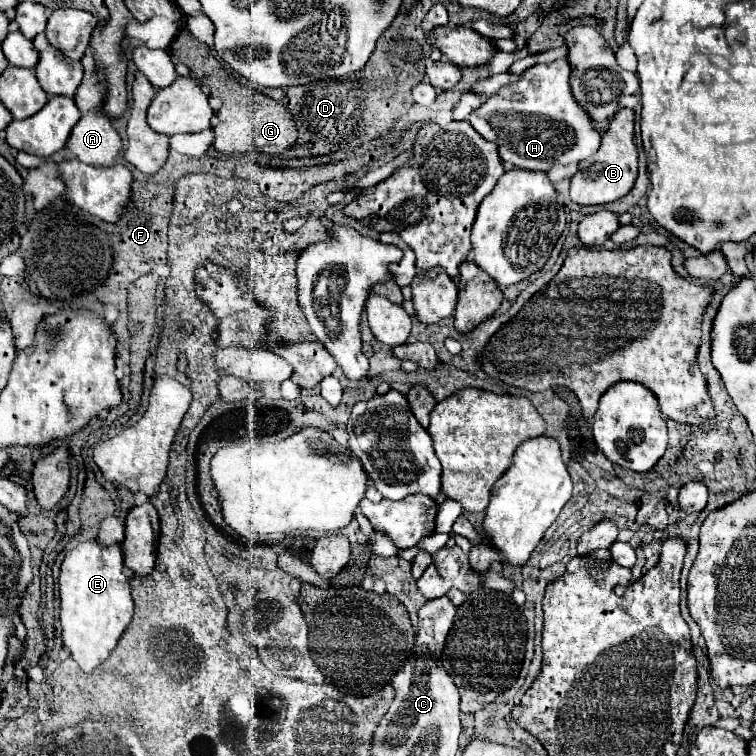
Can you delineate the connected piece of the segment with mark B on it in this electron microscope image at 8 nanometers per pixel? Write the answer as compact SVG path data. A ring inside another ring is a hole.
M620 108L612 116L608 130L602 134L600 148L590 156L590 164L584 160L578 164L578 172L570 180L570 198L576 204L606 204L626 196L638 176L638 150L634 144L634 112L630 108Z

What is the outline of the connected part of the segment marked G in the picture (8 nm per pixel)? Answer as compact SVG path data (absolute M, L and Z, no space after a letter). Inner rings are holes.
M180 30L176 38L170 44L172 56L186 64L194 78L198 78L200 84L210 86L210 96L220 98L224 104L218 110L218 124L214 126L214 148L222 154L234 154L234 152L248 152L258 150L266 154L282 154L284 150L292 148L296 144L296 126L292 120L292 114L284 108L284 104L272 100L270 96L264 96L262 92L250 90L248 86L240 84L208 50L206 44L196 40L188 30Z

